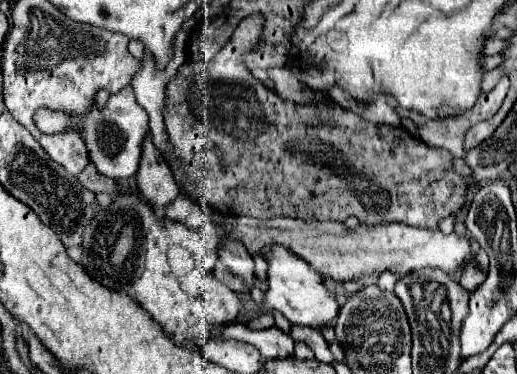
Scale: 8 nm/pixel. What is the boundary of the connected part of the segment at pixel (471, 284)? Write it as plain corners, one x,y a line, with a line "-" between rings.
471,266
463,268
463,274
461,274
461,286
465,286
469,292
473,292
483,280
485,280
485,276
481,276
477,268
471,268

